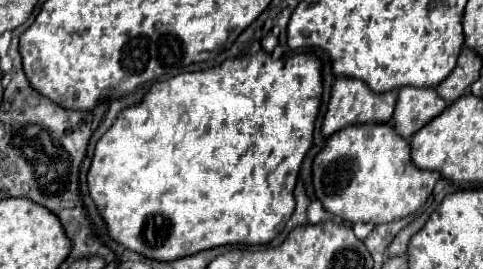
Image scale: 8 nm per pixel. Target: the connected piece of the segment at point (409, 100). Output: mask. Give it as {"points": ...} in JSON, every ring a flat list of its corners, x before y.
{"points":[[404,86,398,90,398,102,392,122,404,138,410,138,432,118,436,118,446,106,448,104,438,96,436,88,420,90,416,86]]}

